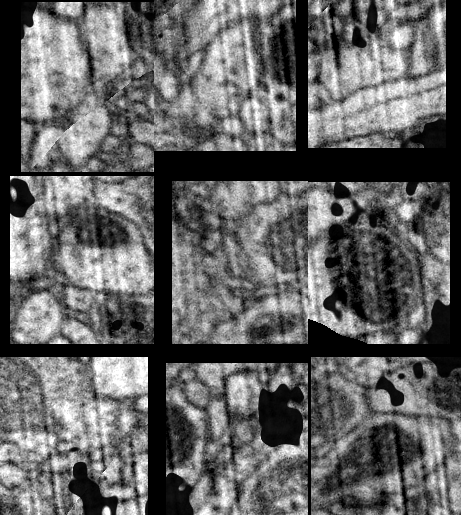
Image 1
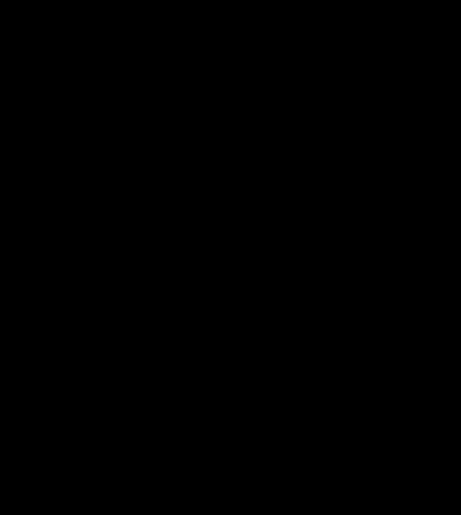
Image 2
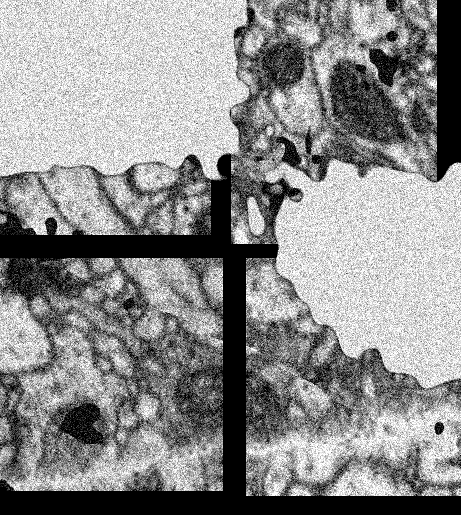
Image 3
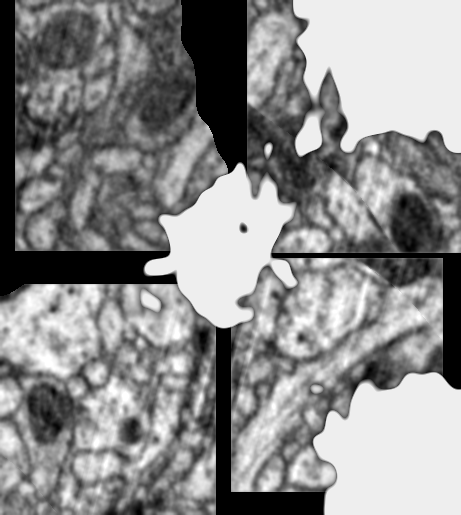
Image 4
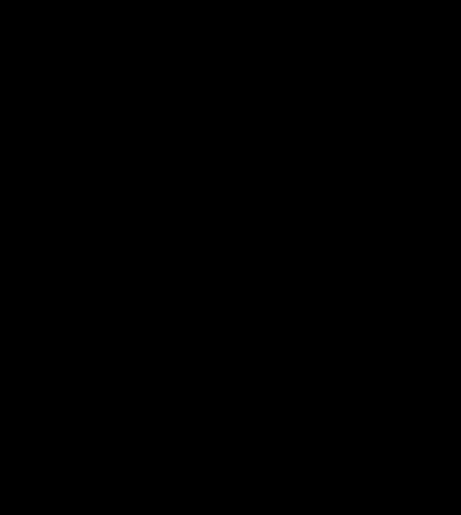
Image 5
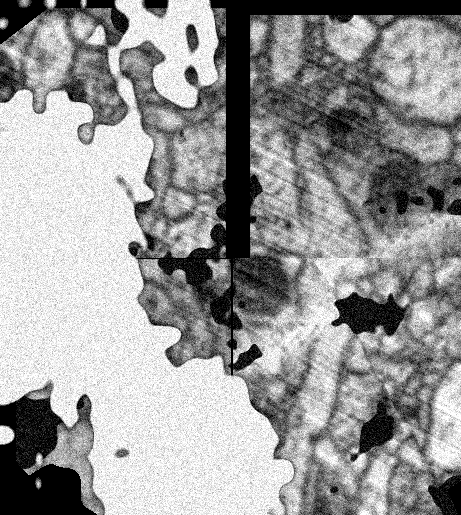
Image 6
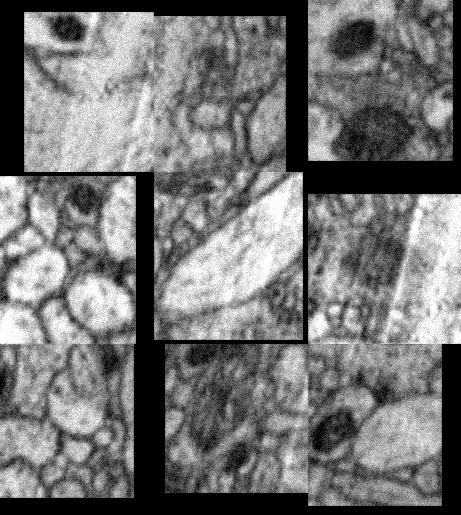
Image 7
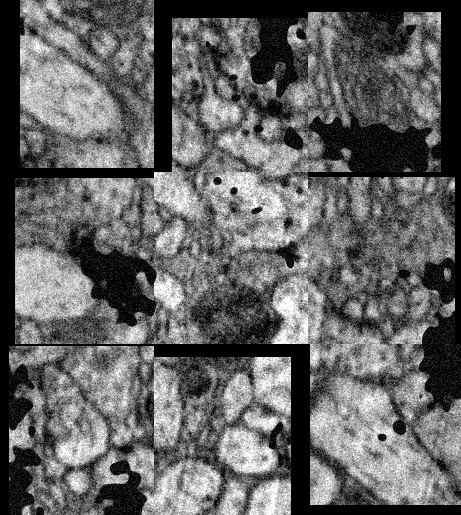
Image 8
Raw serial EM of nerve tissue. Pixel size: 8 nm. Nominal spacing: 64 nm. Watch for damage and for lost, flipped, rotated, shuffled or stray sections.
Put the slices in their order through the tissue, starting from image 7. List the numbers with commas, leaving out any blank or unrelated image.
7, 8, 3, 1, 6, 4

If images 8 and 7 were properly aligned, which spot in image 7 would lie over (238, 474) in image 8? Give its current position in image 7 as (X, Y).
(51, 300)

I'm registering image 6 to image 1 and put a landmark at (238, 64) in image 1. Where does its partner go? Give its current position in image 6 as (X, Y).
(291, 240)

